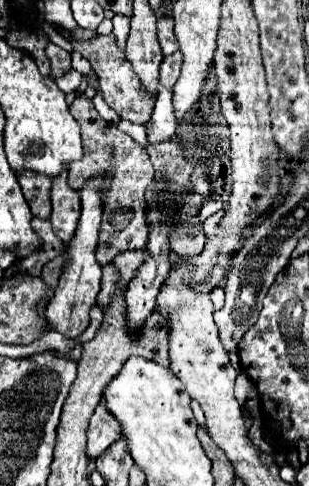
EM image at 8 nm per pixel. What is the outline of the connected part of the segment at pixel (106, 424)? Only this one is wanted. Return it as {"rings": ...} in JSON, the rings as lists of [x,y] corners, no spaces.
{"rings":[[[101,399],[87,429],[87,455],[99,457],[113,441],[117,441],[117,437],[121,435],[119,425],[121,423],[117,423],[117,419],[109,415],[109,409],[105,407],[105,399]]]}

